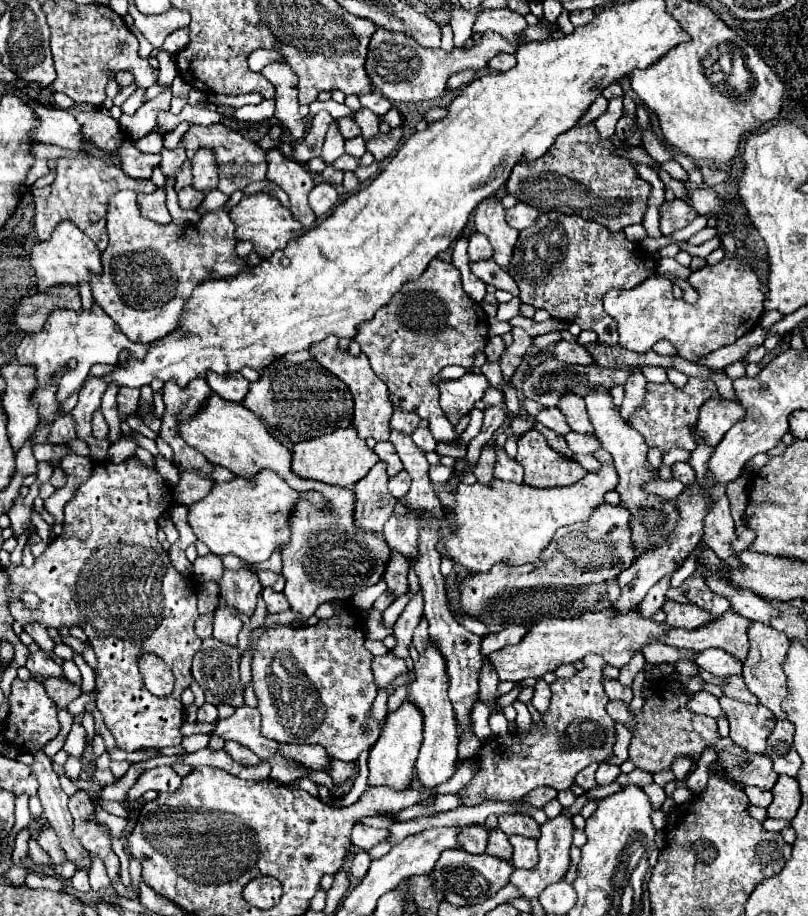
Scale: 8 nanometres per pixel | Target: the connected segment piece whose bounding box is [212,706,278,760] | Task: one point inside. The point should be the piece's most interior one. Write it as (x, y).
(243, 726)

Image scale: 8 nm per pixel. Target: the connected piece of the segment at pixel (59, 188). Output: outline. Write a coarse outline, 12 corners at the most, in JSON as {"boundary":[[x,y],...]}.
{"boundary":[[58,158],[50,186],[32,190],[34,230],[74,222],[102,252],[108,198],[152,194],[118,160]]}

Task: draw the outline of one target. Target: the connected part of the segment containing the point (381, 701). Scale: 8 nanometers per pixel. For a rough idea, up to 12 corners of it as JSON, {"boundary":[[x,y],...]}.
{"boundary":[[378,690],[372,706],[374,718],[382,722],[388,716],[388,692]]}

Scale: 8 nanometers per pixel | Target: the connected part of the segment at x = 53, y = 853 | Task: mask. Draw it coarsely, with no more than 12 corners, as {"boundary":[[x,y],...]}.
{"boundary":[[46,826],[37,839],[52,862],[66,862],[59,838]]}

